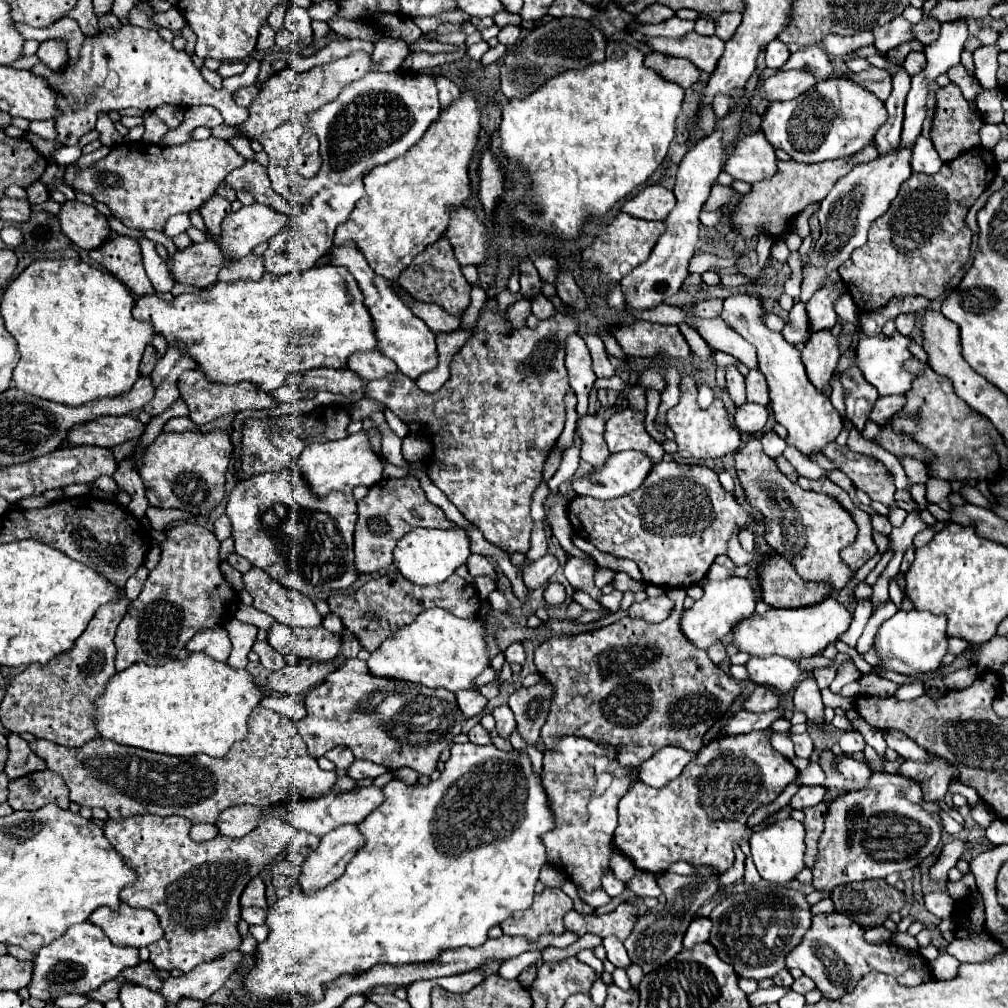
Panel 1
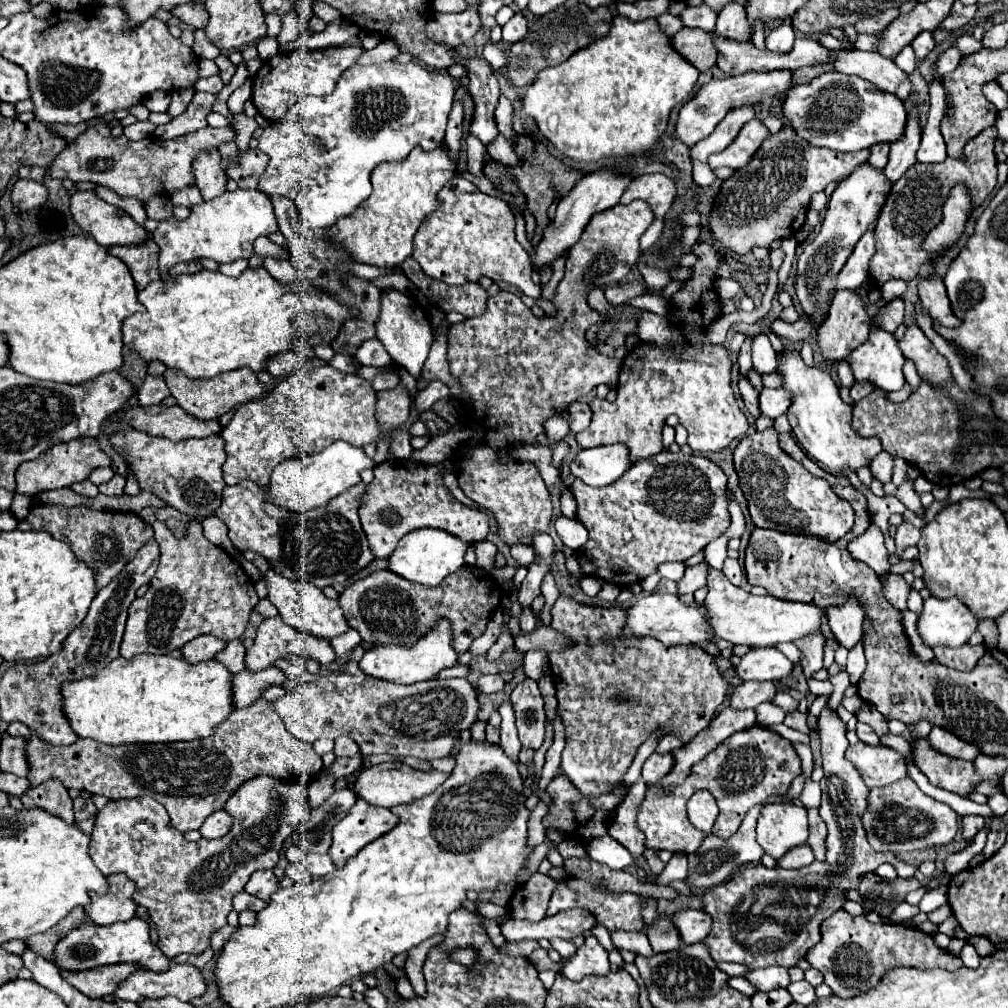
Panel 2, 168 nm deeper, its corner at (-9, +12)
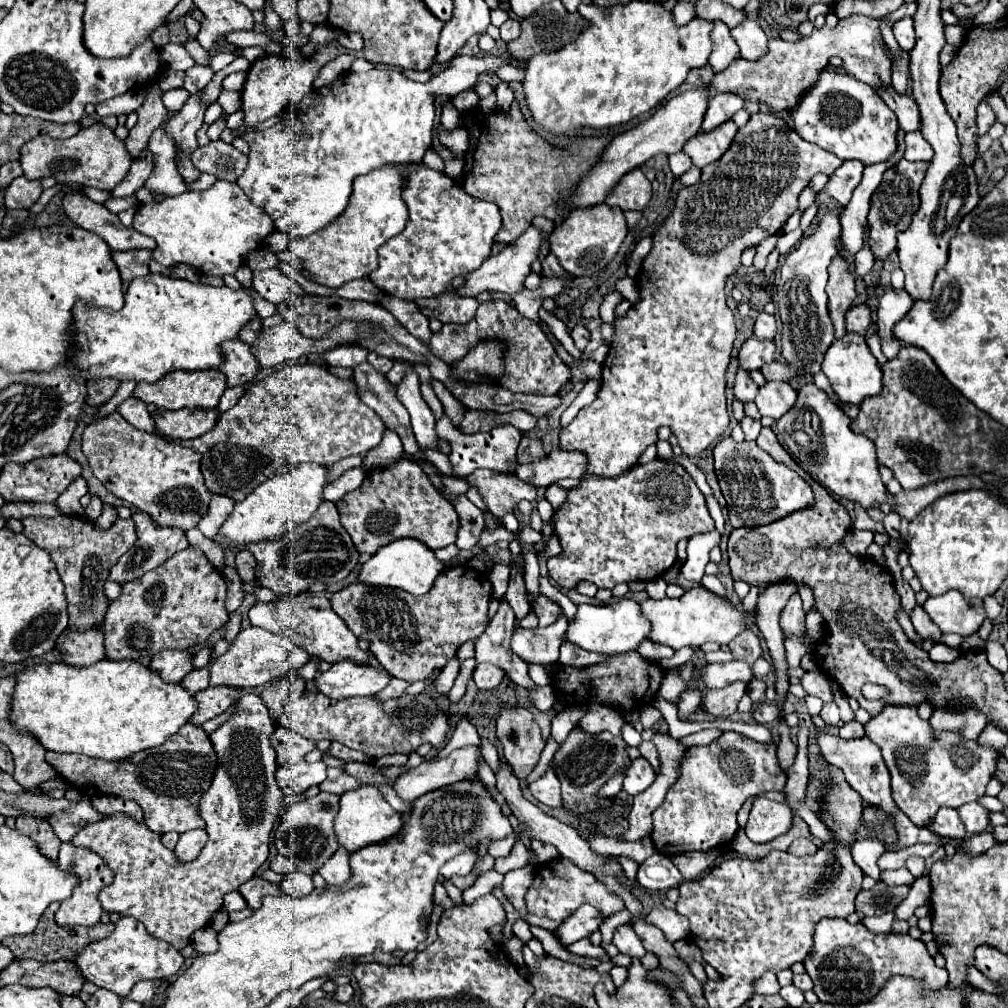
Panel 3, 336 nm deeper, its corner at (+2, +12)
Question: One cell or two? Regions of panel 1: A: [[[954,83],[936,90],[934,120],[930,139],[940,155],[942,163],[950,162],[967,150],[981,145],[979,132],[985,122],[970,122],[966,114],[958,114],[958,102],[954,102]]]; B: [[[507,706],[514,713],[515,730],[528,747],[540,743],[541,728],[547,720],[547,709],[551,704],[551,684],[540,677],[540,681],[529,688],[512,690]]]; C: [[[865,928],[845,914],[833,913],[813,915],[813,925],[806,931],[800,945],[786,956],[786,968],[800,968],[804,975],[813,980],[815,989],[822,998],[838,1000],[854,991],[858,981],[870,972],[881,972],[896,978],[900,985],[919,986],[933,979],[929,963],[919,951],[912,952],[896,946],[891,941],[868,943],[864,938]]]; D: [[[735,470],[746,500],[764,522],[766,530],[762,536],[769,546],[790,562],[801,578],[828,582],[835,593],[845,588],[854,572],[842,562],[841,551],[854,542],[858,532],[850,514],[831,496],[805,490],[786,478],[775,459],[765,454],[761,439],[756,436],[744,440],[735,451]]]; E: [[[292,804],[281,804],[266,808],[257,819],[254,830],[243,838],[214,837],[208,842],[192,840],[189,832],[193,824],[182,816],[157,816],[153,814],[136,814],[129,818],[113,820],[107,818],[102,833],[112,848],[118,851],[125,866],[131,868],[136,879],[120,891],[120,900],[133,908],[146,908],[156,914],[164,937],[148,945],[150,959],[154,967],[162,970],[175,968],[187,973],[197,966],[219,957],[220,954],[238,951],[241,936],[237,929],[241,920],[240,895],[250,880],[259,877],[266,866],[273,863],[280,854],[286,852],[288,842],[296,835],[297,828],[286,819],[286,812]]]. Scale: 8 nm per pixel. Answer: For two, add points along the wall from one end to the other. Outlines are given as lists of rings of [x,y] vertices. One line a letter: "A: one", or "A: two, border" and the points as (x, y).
A: one
B: one
C: one
D: one
E: one

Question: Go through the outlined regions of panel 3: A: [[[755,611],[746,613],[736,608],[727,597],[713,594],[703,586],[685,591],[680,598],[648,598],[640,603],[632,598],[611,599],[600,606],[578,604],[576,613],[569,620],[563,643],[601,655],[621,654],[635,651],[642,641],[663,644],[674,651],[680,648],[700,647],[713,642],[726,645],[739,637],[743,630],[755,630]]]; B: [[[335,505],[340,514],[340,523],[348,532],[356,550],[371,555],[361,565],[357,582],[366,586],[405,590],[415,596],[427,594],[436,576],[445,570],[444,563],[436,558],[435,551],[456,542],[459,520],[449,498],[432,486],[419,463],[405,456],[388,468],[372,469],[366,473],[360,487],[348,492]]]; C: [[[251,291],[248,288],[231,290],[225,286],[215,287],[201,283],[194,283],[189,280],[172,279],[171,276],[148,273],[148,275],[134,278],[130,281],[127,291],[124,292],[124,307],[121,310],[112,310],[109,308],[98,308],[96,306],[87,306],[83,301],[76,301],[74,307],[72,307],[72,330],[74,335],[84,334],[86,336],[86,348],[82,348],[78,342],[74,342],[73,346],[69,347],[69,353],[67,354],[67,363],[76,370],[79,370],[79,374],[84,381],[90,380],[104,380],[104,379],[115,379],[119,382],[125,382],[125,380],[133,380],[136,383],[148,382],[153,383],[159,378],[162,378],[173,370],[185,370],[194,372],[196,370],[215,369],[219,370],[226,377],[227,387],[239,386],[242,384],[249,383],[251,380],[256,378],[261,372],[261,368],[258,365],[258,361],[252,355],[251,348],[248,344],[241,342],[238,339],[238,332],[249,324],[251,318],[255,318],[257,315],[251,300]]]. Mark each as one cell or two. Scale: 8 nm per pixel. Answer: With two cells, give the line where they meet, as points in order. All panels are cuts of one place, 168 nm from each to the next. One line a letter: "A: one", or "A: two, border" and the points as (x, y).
A: two, border (639, 603), (639, 609), (650, 627), (647, 639)
B: two, border (434, 551), (419, 540), (412, 537), (403, 537), (390, 541), (371, 555)
C: two, border (237, 339), (226, 340), (221, 345), (222, 362), (215, 369)

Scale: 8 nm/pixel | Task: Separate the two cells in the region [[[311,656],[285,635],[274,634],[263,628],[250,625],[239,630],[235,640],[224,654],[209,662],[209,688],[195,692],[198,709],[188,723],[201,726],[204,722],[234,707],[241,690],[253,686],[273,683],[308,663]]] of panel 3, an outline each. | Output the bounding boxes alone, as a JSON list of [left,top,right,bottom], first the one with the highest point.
[[209,625,311,691],[188,686,239,726]]

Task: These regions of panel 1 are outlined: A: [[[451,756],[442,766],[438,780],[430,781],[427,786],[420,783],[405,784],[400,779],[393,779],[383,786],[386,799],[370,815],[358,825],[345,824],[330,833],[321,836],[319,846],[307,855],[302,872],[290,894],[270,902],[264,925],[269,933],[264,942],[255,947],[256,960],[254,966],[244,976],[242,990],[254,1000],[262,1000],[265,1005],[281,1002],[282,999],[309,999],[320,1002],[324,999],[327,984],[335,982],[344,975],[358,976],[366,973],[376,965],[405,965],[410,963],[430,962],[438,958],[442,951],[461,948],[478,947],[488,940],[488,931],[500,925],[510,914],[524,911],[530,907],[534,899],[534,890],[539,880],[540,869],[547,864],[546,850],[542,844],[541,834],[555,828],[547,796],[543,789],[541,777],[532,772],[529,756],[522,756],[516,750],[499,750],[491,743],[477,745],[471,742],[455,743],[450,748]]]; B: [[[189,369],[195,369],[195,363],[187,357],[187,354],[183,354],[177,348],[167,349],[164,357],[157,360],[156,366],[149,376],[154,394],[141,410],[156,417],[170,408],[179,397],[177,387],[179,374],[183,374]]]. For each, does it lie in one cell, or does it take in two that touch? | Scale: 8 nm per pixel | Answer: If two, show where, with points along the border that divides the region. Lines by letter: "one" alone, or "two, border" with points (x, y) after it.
A: two, border (358, 825), (357, 828), (365, 841), (339, 876), (318, 890), (304, 892), (297, 887)
B: one

